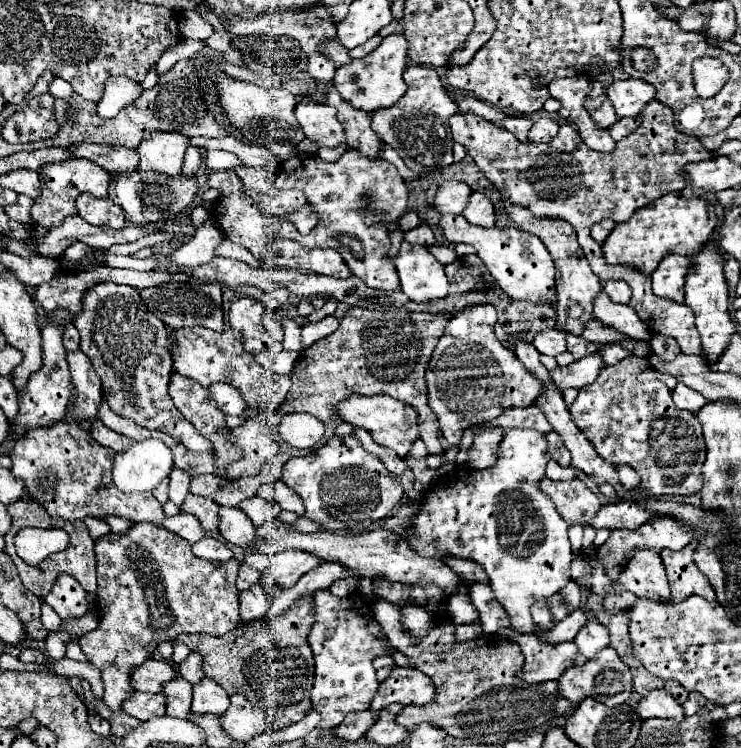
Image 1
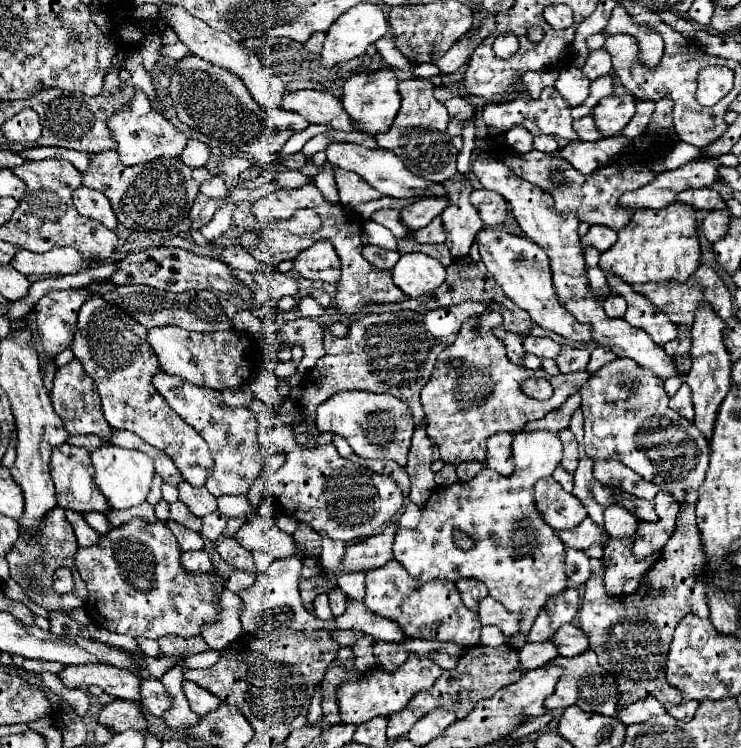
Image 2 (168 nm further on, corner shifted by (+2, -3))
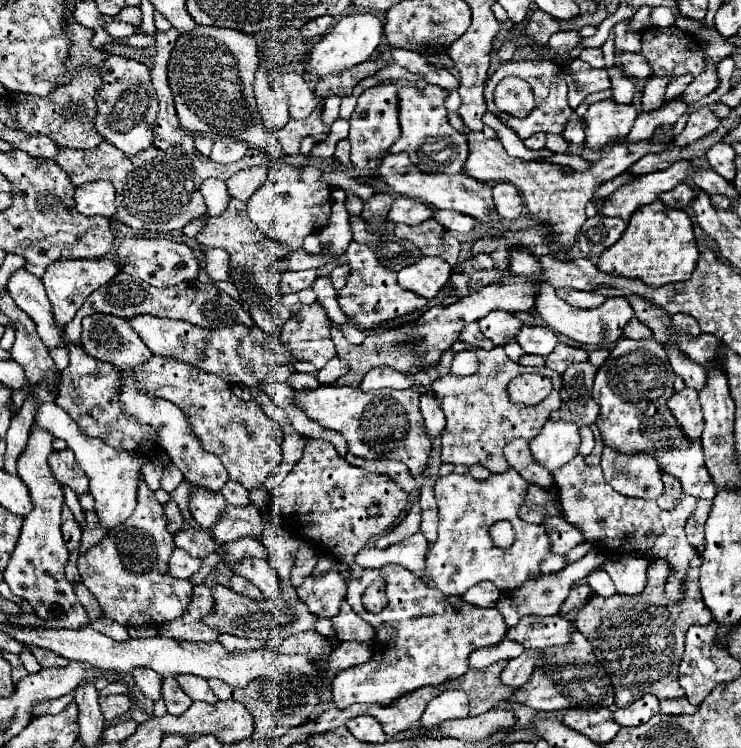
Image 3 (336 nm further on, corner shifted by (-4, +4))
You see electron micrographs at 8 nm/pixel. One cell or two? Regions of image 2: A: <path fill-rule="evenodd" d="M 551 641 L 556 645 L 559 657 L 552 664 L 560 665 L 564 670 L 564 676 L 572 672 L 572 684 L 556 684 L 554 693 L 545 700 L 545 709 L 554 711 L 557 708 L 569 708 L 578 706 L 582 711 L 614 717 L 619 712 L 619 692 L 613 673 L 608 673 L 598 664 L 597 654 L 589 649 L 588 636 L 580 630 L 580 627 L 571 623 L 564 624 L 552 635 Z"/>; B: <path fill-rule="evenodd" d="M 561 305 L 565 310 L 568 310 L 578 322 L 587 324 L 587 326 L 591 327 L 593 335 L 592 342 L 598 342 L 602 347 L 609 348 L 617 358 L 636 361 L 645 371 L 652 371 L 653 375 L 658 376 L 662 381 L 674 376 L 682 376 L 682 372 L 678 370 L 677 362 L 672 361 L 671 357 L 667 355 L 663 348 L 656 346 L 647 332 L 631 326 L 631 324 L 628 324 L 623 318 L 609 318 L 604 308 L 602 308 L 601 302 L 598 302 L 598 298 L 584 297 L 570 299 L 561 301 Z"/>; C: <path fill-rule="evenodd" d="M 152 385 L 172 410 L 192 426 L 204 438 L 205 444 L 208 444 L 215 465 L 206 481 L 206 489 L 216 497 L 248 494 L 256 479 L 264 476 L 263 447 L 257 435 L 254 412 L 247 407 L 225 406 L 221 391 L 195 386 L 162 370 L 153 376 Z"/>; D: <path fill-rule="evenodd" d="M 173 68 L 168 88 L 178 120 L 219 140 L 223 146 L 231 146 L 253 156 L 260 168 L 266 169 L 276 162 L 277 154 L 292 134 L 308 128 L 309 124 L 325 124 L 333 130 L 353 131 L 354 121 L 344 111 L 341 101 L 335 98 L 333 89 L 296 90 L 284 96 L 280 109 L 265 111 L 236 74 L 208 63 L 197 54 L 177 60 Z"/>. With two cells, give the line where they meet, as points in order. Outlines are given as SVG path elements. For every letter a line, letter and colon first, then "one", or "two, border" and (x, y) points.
A: two, border (589, 649), (571, 657), (559, 657)
B: one
C: one
D: two, border (280, 109), (298, 113), (309, 123)

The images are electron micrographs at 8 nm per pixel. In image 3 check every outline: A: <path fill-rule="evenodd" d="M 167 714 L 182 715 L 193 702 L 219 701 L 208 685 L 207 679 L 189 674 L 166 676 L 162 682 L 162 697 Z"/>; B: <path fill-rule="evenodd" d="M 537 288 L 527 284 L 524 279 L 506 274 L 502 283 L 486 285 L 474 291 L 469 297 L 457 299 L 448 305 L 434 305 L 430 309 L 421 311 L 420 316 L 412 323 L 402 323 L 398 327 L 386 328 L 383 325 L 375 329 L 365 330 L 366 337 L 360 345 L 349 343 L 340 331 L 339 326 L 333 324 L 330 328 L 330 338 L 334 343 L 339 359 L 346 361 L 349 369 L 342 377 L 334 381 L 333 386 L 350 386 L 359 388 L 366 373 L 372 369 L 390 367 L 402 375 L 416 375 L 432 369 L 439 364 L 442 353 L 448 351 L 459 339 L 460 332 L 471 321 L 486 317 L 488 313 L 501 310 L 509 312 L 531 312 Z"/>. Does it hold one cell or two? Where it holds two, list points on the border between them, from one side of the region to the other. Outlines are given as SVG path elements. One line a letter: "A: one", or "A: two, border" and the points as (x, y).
A: two, border (175, 676), (179, 686), (192, 702)
B: one

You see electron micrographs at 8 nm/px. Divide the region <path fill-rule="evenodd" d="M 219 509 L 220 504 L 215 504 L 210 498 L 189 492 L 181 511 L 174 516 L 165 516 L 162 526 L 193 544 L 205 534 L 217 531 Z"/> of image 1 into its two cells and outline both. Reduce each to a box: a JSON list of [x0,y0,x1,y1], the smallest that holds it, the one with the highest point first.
[[181,493,220,534],[162,510,205,544]]

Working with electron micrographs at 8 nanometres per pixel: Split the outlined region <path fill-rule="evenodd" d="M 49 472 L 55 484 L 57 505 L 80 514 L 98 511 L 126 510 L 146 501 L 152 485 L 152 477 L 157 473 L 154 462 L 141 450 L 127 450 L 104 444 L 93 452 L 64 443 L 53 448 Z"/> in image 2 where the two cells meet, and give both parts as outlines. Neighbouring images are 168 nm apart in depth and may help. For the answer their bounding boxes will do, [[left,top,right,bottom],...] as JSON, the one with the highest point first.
[[49,443,109,514],[90,443,157,511]]

